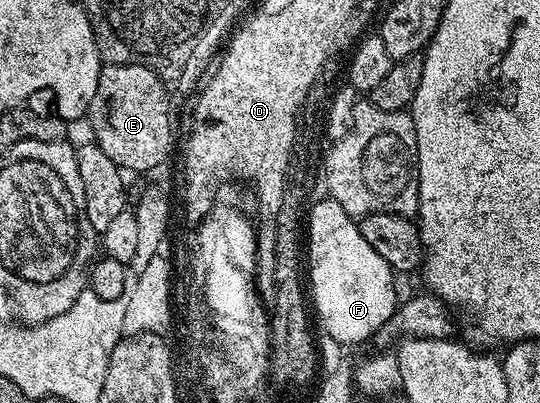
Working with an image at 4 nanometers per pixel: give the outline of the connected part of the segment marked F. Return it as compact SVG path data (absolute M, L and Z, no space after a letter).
M323 200L314 202L312 210L309 208L306 213L307 252L312 257L316 297L323 314L319 323L323 332L328 332L340 345L371 342L396 309L397 278L386 259L362 239L357 218L349 215L342 203Z

